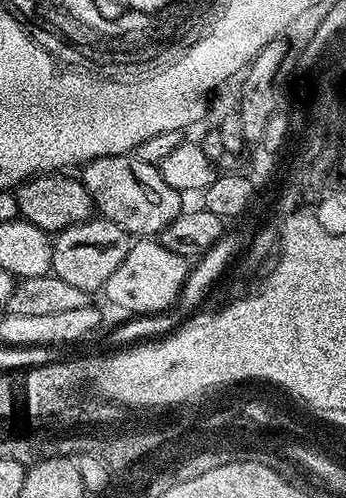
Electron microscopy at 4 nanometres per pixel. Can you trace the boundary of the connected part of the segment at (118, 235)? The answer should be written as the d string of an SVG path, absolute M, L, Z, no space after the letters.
M91 218L57 233L52 243L53 275L64 278L64 282L80 290L97 294L105 289L108 277L116 271L116 266L128 258L132 236L110 220Z

